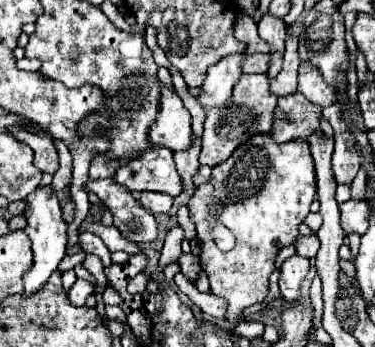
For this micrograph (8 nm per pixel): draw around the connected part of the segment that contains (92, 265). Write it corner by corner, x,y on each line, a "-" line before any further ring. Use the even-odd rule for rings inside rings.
88,254
85,260
82,262
82,265
95,277
98,283
95,290
95,297
97,300
96,310
98,311
99,315
101,315
101,319
103,319
105,327
109,327
109,319
107,319
107,315
105,315
105,303
102,298
104,289
107,286
107,279
103,272
104,266
99,257
93,254

